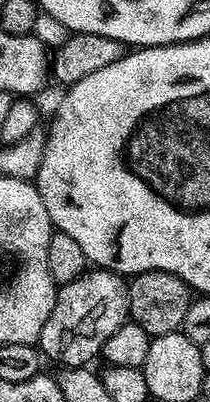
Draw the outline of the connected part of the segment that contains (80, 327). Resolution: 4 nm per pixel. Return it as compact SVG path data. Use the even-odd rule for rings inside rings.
M95 267L89 268L78 279L68 281L64 285L59 286L56 290L56 302L54 303L54 311L50 311L50 319L46 319L46 327L42 327L40 332L40 340L38 342L38 348L45 358L48 357L52 361L57 361L57 366L67 367L70 369L79 369L92 363L95 357L101 356L106 339L110 339L110 335L114 335L114 331L118 331L118 327L123 325L126 320L126 314L128 312L128 290L126 288L126 281L121 274L111 273L108 269L97 269Z

